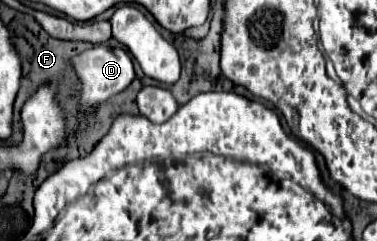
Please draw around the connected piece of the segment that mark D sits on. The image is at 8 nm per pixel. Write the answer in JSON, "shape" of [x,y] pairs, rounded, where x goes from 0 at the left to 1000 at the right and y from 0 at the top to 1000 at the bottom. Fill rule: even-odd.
{"shape":[[[279,183],[247,191],[236,207],[225,207],[220,224],[194,241],[194,290],[204,299],[210,332],[215,332],[215,365],[210,365],[210,432],[263,432],[279,423],[284,407],[326,382],[358,324],[358,290],[353,290],[353,249],[347,232],[326,207],[326,199],[289,199]]]}

